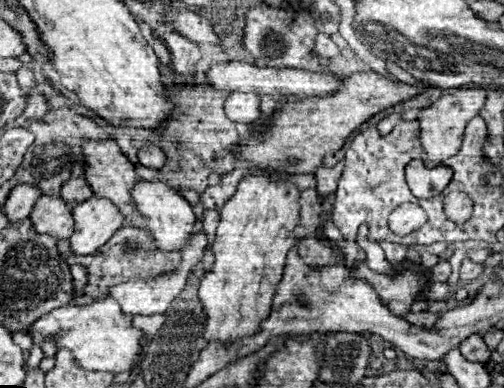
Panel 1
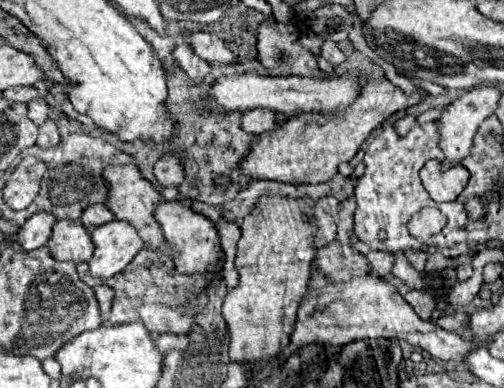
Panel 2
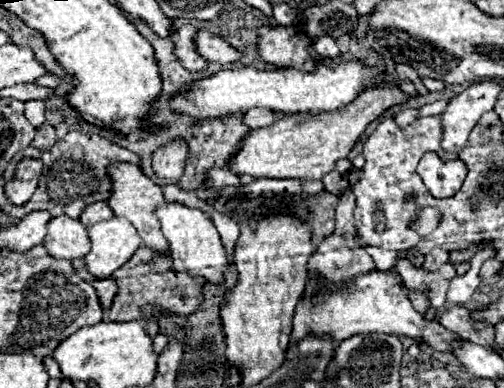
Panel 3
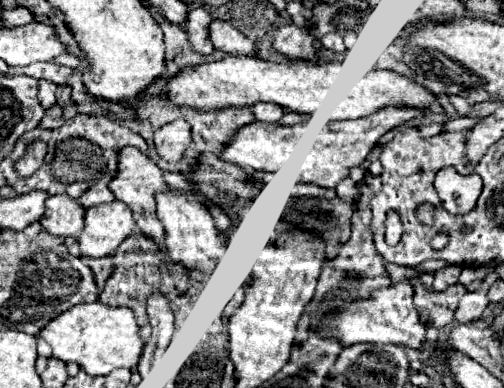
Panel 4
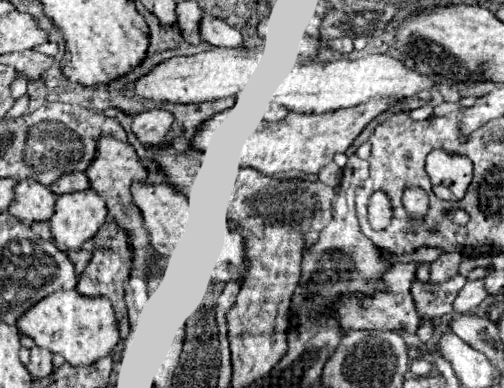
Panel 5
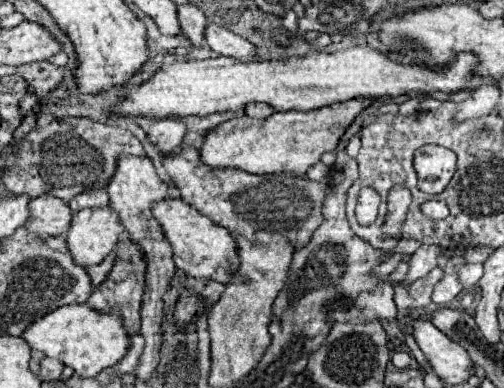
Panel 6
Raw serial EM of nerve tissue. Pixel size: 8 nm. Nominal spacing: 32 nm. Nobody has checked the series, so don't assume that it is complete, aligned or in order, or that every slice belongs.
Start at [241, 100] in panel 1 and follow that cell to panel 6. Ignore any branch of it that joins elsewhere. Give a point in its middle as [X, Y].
[259, 111]

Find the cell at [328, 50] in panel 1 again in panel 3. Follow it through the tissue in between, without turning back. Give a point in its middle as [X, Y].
[325, 47]

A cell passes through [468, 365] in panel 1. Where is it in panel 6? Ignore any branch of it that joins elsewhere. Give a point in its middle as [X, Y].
[450, 361]

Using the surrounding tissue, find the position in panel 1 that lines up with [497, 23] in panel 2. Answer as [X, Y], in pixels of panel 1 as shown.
[489, 23]

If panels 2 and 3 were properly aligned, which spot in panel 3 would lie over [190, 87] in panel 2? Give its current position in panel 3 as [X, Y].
[188, 84]

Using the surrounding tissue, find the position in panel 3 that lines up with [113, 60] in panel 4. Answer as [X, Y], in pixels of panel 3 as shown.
[103, 77]

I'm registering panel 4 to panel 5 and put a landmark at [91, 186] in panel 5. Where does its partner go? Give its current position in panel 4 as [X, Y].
[118, 199]

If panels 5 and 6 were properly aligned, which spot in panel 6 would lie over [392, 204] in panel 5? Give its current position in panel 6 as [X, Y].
[378, 202]

